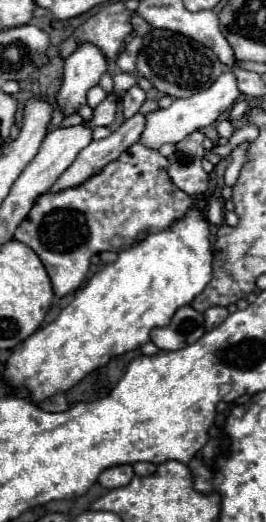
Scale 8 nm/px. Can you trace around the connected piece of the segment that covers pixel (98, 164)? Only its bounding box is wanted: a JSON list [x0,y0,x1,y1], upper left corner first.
[49,113,145,193]

